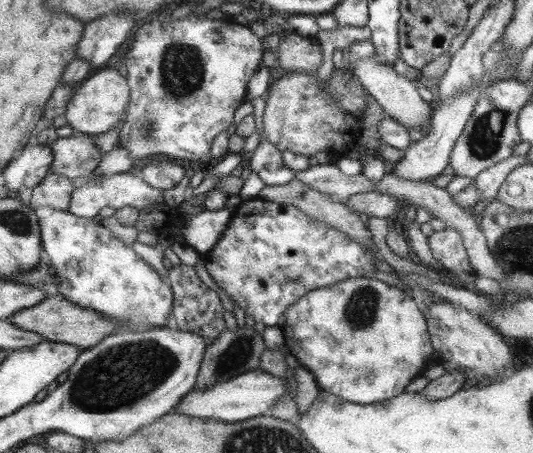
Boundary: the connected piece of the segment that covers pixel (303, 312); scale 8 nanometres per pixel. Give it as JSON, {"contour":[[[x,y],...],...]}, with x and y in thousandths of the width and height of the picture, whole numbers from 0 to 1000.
{"contour":[[[651,614],[582,642],[537,682],[523,720],[538,775],[561,808],[587,828],[598,865],[675,894],[730,885],[756,868],[760,852],[797,817],[801,790],[812,790],[814,781],[799,700],[782,684],[775,662],[743,634],[704,614]]]}

